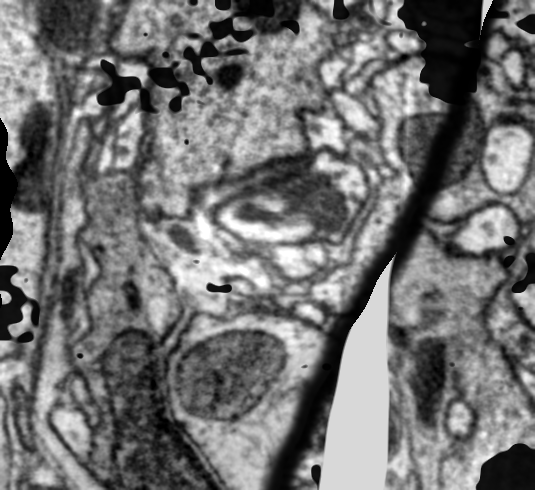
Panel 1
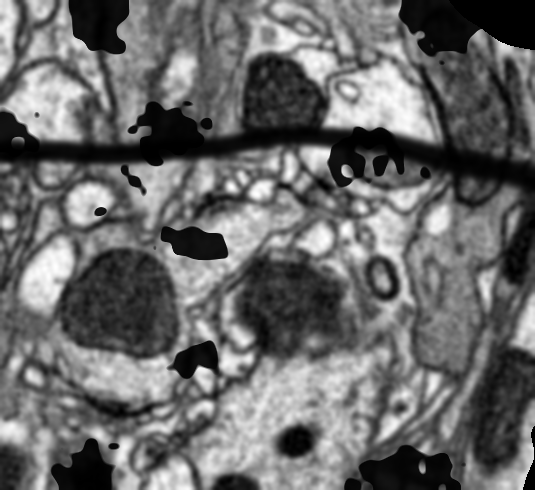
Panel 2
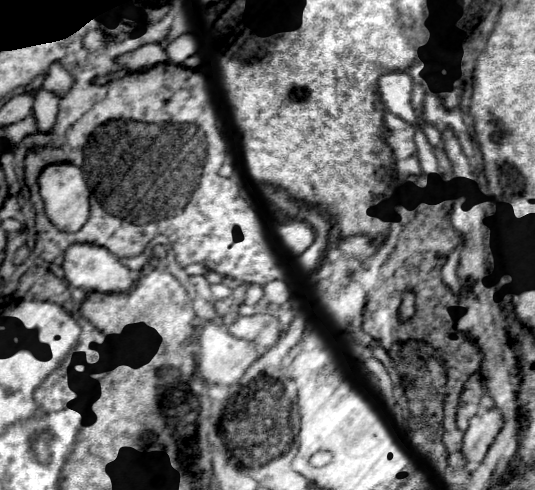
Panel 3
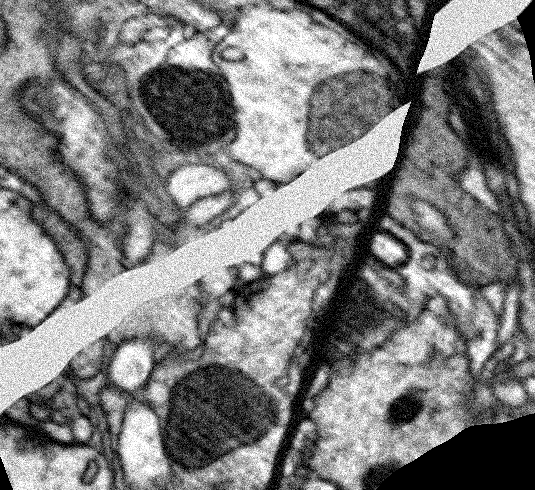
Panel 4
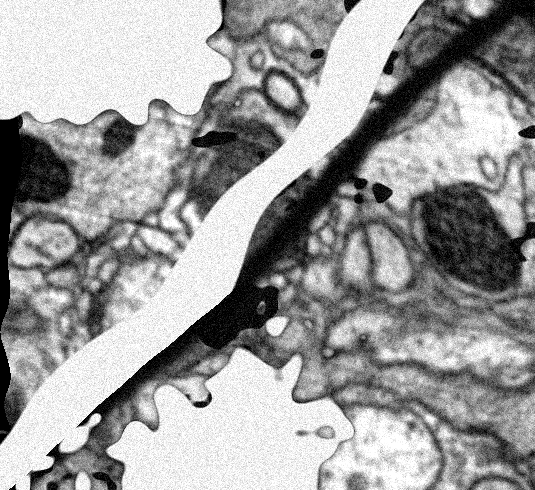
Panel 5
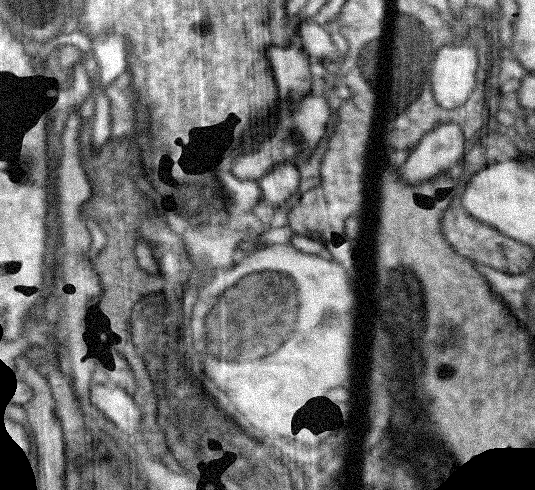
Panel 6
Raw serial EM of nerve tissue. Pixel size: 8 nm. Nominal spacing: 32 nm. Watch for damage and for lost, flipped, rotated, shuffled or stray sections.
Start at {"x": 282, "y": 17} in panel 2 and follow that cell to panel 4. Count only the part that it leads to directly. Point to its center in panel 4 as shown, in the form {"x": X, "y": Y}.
{"x": 132, "y": 30}

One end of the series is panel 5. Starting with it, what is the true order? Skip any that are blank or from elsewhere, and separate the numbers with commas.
5, 4, 2, 1, 3, 6

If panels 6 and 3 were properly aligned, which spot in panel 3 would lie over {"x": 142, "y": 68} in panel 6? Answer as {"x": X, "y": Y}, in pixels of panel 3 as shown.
{"x": 373, "y": 115}

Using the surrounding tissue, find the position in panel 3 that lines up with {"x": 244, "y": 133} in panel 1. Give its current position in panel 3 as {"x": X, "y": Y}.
{"x": 292, "y": 150}

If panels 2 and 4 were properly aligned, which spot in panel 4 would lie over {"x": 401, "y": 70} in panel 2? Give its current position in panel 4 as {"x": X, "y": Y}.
{"x": 266, "y": 6}

